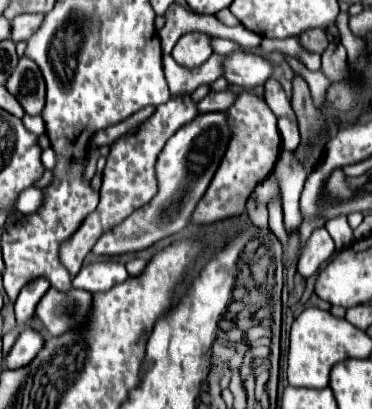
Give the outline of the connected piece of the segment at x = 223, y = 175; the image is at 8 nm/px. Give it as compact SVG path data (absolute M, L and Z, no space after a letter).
M244 91L238 95L236 103L230 107L230 121L232 121L232 141L226 149L224 161L220 163L220 169L214 175L214 181L210 183L208 191L196 205L190 223L192 225L210 225L234 215L240 215L244 211L244 201L256 181L260 181L276 163L280 155L280 133L276 127L276 115L272 109L268 109L266 101L250 91Z

